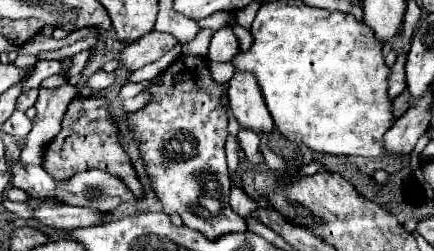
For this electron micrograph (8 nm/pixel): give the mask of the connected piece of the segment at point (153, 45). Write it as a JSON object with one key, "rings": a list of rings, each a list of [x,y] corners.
{"rings":[[[152,30],[150,34],[142,36],[134,44],[126,46],[120,54],[120,62],[126,64],[130,70],[138,70],[138,68],[162,58],[176,44],[178,44],[178,40],[174,36]]]}

